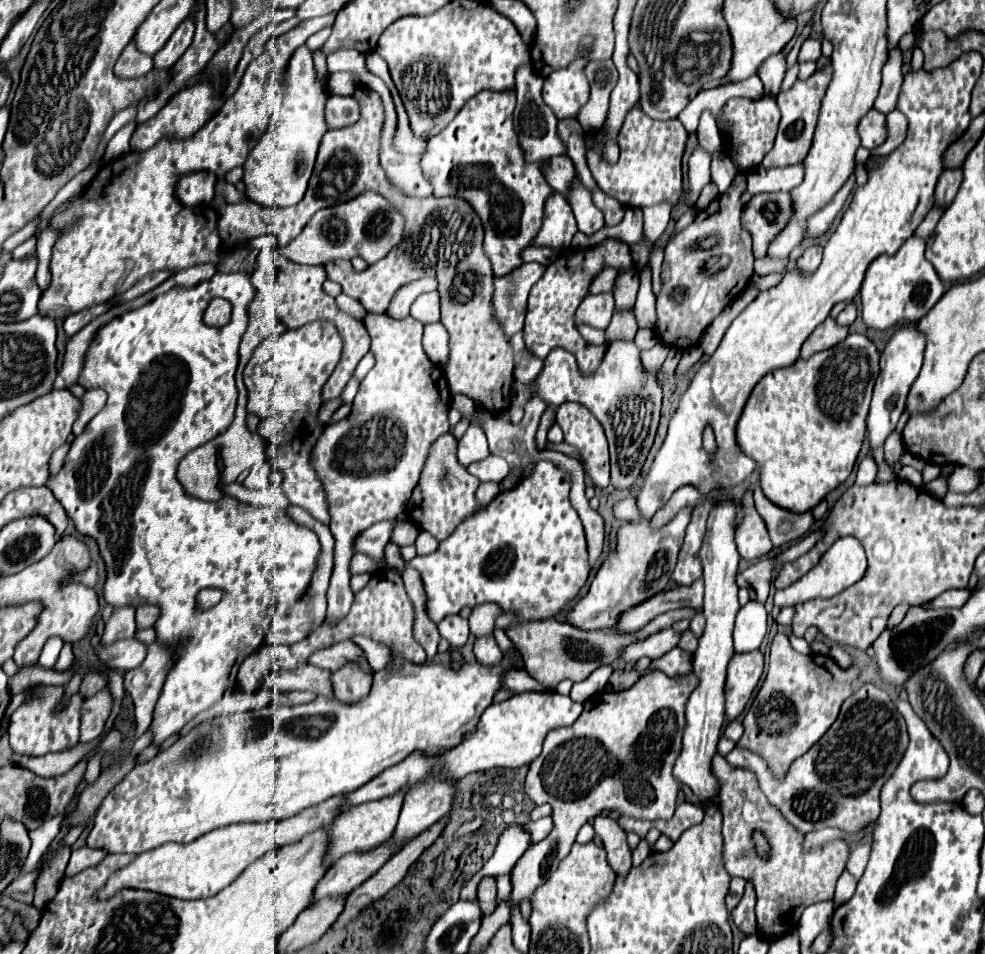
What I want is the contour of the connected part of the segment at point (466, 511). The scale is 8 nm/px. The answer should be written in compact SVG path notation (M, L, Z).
M452 433L440 437L440 441L436 441L436 445L432 445L428 465L424 467L420 483L416 485L416 489L414 489L414 493L410 497L410 503L406 507L408 519L414 525L416 523L422 525L424 531L428 531L430 535L434 535L440 541L450 537L454 533L454 529L462 521L466 521L466 515L472 515L474 511L482 509L482 505L474 497L480 481L476 477L472 477L470 473L466 473L466 467L458 465L458 461L456 461L456 445L458 443L452 437Z

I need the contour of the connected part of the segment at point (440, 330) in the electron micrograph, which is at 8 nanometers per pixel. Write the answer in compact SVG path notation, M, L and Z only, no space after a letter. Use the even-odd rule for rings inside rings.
M442 323L426 325L424 329L424 351L436 365L444 367L448 359L448 331Z

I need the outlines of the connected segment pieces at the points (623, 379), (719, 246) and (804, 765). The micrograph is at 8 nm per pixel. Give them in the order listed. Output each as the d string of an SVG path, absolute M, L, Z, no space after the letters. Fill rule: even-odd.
M634 341L610 343L600 367L592 375L582 375L582 371L578 371L572 353L564 349L552 349L552 353L546 357L544 373L540 373L540 381L534 385L534 389L540 393L540 397L546 399L550 407L560 407L566 401L588 407L588 411L600 421L608 437L612 485L616 489L628 489L634 485L654 443L662 407L662 387L656 375L648 373L642 367L640 349Z
M736 175L728 191L720 193L706 209L698 211L696 219L668 241L662 265L664 285L656 299L656 333L666 345L682 345L682 349L696 345L704 329L722 313L740 289L748 285L754 257L750 233L744 231L740 223L744 209L740 197L744 191L746 175Z
M840 711L834 725L824 737L798 757L784 779L776 781L766 761L742 747L734 747L726 761L734 767L752 769L758 775L760 787L768 801L796 825L798 831L816 831L822 827L836 827L850 835L860 833L880 815L880 789L900 763L908 747L908 733L904 721L856 721L860 713Z

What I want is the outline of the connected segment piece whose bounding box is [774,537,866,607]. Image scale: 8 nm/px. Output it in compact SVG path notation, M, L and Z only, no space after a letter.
M844 537L838 539L818 561L818 565L814 569L810 569L800 581L796 581L794 585L776 591L774 595L774 605L776 607L794 607L798 603L804 603L808 599L816 599L816 597L834 597L838 593L842 593L844 589L848 589L850 585L854 585L856 581L860 581L866 573L866 553L864 547L860 545L860 541L856 541L854 537Z

